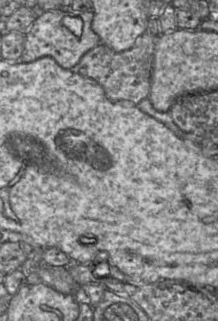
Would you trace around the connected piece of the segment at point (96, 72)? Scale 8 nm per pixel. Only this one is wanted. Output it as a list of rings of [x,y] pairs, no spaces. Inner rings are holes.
[[[145,32],[130,49],[123,52],[115,52],[100,42],[98,46],[86,52],[79,63],[70,70],[96,81],[102,86],[109,100],[123,102],[125,105],[137,105],[150,94],[157,37]]]

